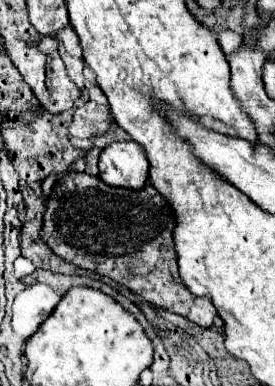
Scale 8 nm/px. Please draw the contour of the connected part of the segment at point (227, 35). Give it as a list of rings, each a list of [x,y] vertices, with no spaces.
[[[225,30],[225,32],[219,32],[219,44],[221,44],[225,56],[229,58],[237,48],[241,48],[243,40],[241,40],[239,34],[235,34],[235,32],[231,32],[231,30]]]

